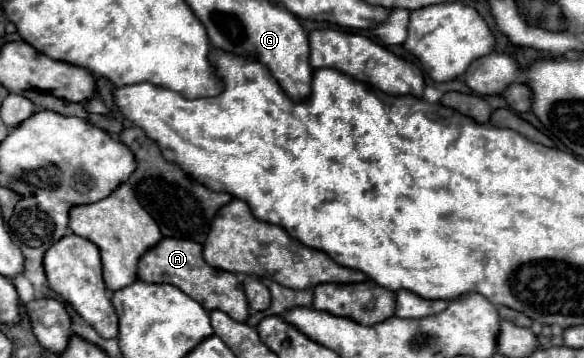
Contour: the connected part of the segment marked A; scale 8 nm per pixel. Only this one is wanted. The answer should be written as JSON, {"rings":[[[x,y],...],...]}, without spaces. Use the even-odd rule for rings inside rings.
{"rings":[[[163,237],[155,247],[151,247],[141,259],[137,267],[137,277],[147,283],[169,283],[179,287],[183,293],[187,293],[191,299],[195,299],[199,305],[203,305],[207,311],[219,309],[227,313],[235,321],[245,321],[249,315],[249,303],[245,297],[245,291],[235,277],[235,273],[215,269],[205,263],[203,259],[203,247],[189,239],[173,239]]]}

